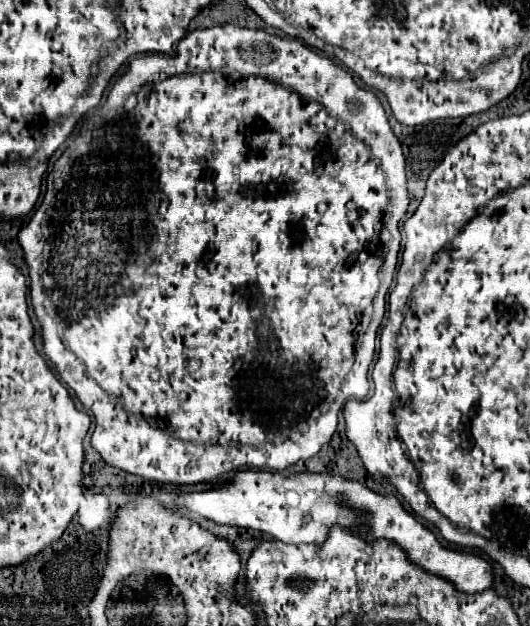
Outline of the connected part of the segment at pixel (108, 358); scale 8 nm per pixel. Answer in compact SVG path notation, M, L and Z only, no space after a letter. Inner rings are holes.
M222 24L214 26L214 28L188 32L176 44L174 52L170 52L170 54L150 54L150 56L134 58L130 68L126 70L126 74L120 76L118 82L114 84L114 88L110 90L106 104L96 108L94 112L90 112L82 120L82 124L84 126L80 126L80 130L68 142L62 156L56 160L54 170L48 174L48 188L44 194L44 200L42 200L40 208L34 212L34 216L30 218L30 222L18 232L18 242L24 250L24 262L28 264L28 270L30 270L30 296L34 302L36 318L42 326L42 336L40 336L42 350L50 358L50 362L56 366L60 380L64 384L68 384L74 390L80 404L94 414L94 432L90 438L92 448L110 466L116 466L124 472L142 476L146 480L176 482L176 484L216 482L222 474L234 472L240 468L256 468L256 470L264 468L270 472L282 472L290 464L314 456L324 444L330 442L332 434L336 432L338 414L340 414L342 406L346 404L346 400L348 398L362 400L362 398L366 398L366 394L370 390L368 366L374 360L374 346L376 346L374 342L376 342L378 328L380 328L386 312L386 294L389 292L398 265L400 252L398 222L406 214L406 208L410 204L408 192L406 192L406 160L402 154L400 142L388 124L386 112L384 112L378 96L372 90L362 90L362 88L354 86L354 80L346 70L336 66L328 56L306 48L300 40L272 36L264 30L250 30L250 28L244 28L238 24ZM180 440L192 442L196 446L180 446Z

